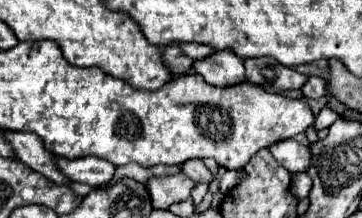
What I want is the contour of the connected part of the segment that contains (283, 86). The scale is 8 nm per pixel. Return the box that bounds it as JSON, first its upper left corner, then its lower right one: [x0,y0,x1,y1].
[246,58,308,92]

